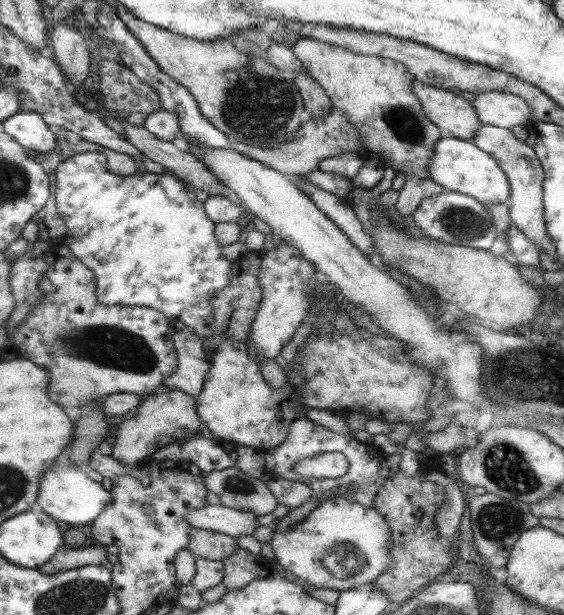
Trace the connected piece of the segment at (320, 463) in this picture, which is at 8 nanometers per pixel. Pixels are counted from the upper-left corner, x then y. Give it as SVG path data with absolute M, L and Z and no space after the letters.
M325 452L309 460L299 460L295 465L295 472L304 476L306 473L312 478L339 478L349 473L350 464L341 452Z

